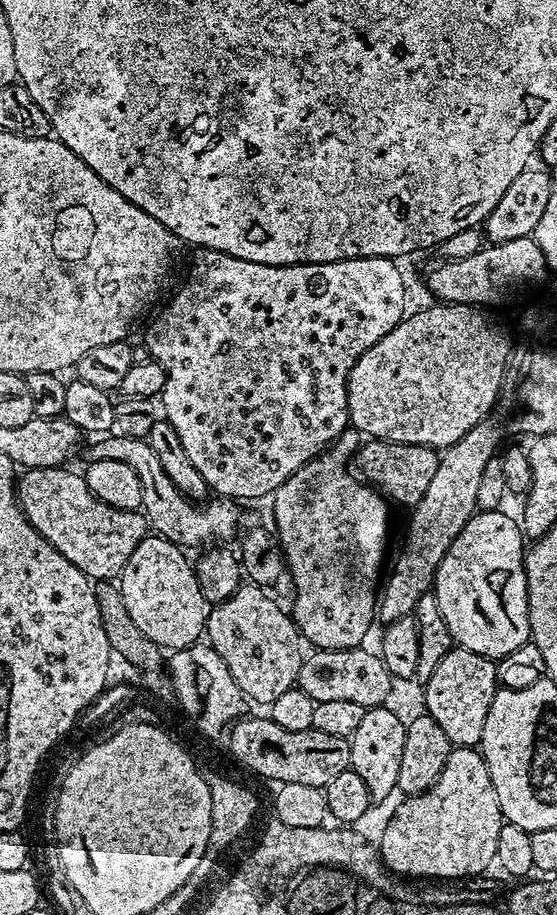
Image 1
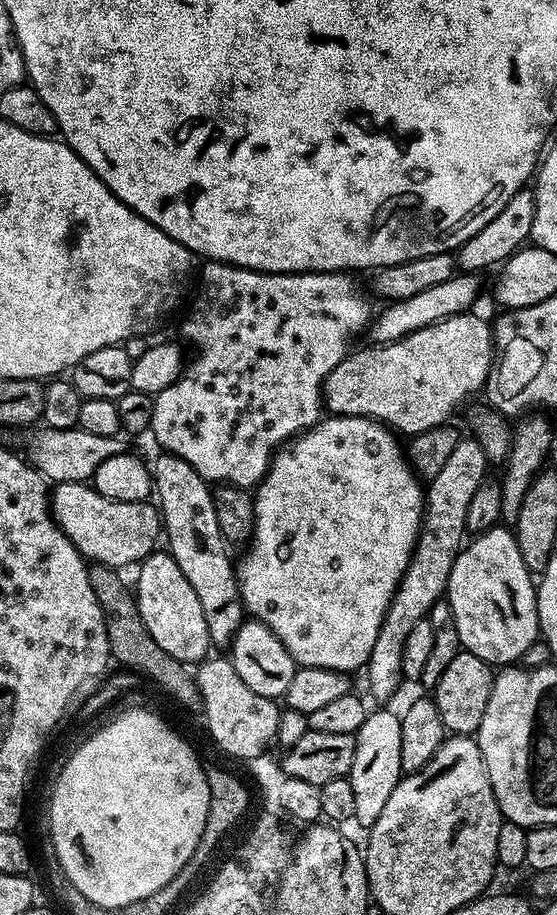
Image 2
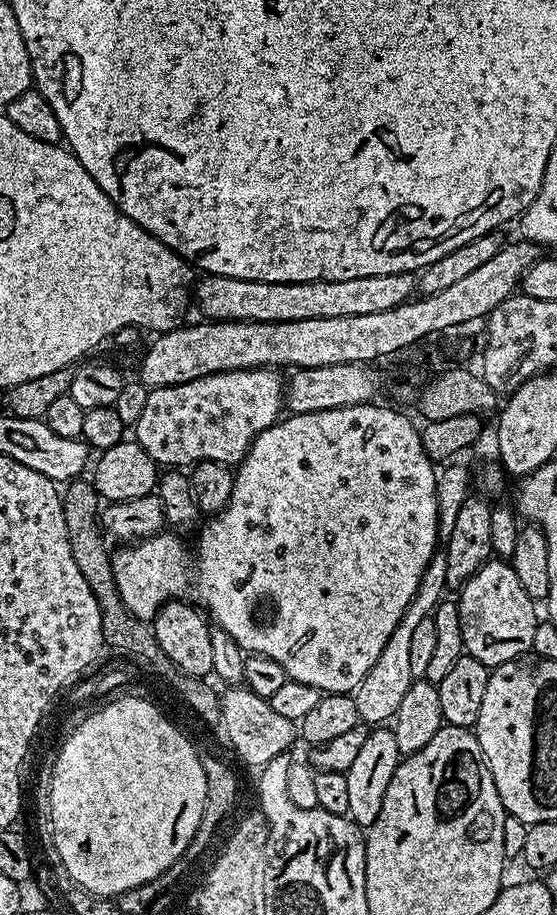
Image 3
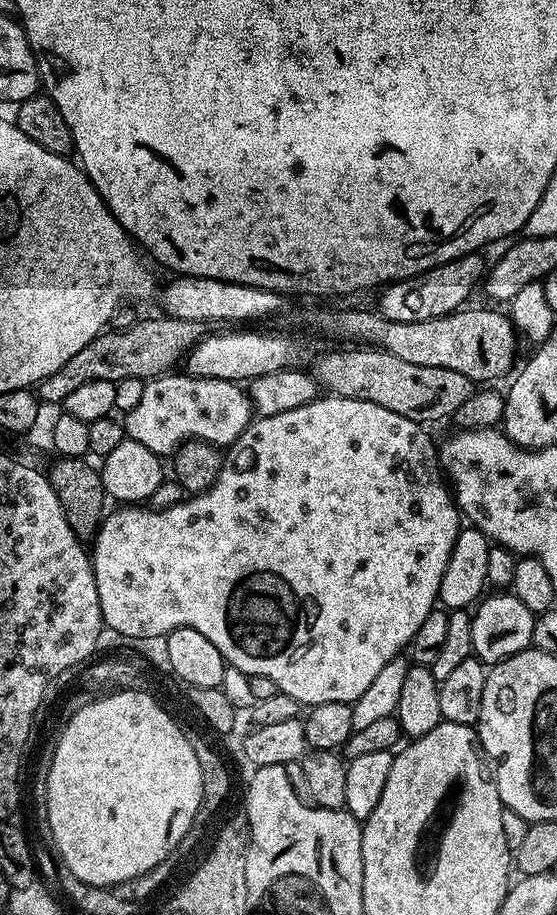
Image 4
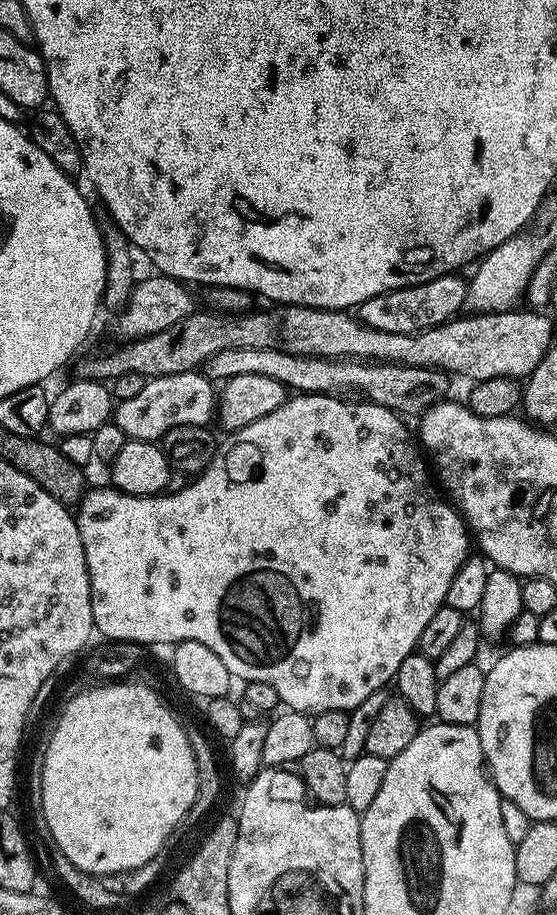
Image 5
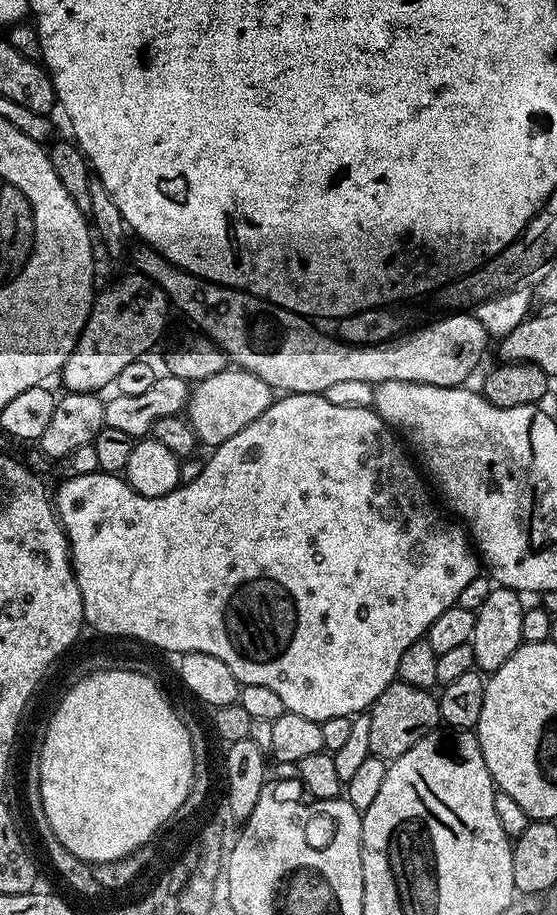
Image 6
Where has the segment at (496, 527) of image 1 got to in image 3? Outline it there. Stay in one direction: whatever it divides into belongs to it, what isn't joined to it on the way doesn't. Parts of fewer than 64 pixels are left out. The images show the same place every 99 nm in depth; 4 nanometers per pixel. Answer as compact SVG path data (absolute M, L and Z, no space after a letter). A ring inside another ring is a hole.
M493 558L485 562L459 589L458 603L462 642L467 655L491 670L532 652L534 630L538 623L538 604L523 590L507 559Z

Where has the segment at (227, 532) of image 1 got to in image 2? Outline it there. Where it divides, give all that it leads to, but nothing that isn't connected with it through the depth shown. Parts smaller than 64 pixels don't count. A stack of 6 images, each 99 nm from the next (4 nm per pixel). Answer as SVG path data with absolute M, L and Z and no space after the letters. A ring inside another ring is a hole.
M40 426L36 430L28 440L26 459L45 481L53 485L82 484L91 481L94 470L98 470L98 466L102 466L106 458L114 458L126 450L126 444L123 444L120 436L90 434L90 430L82 430L78 426L66 430Z

